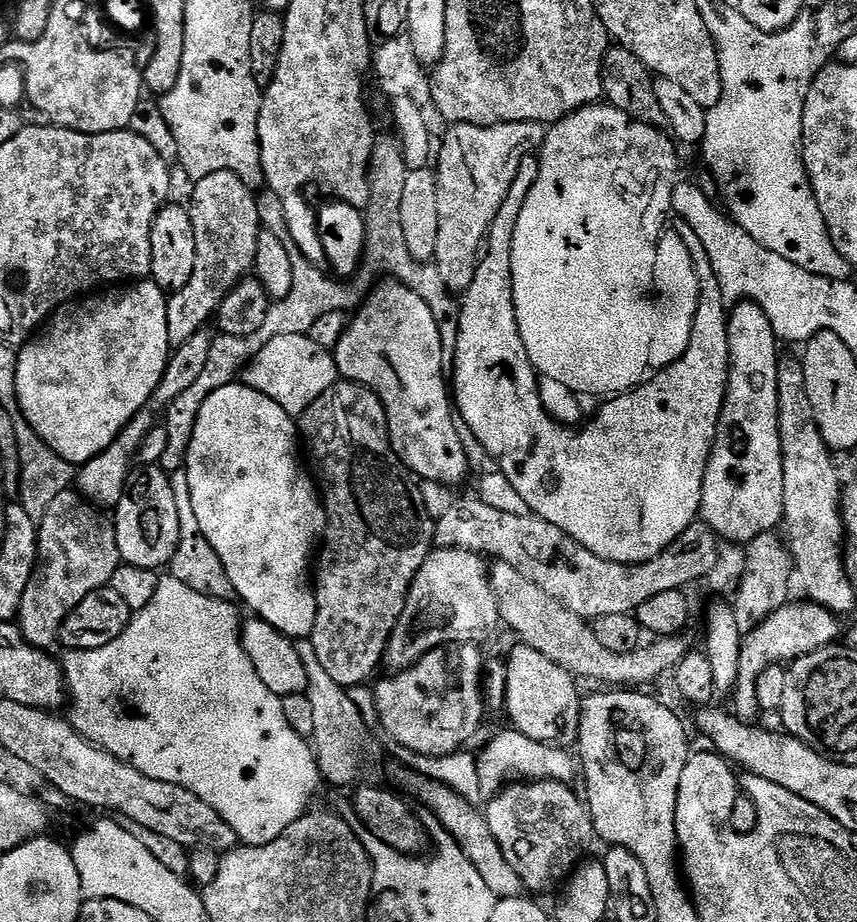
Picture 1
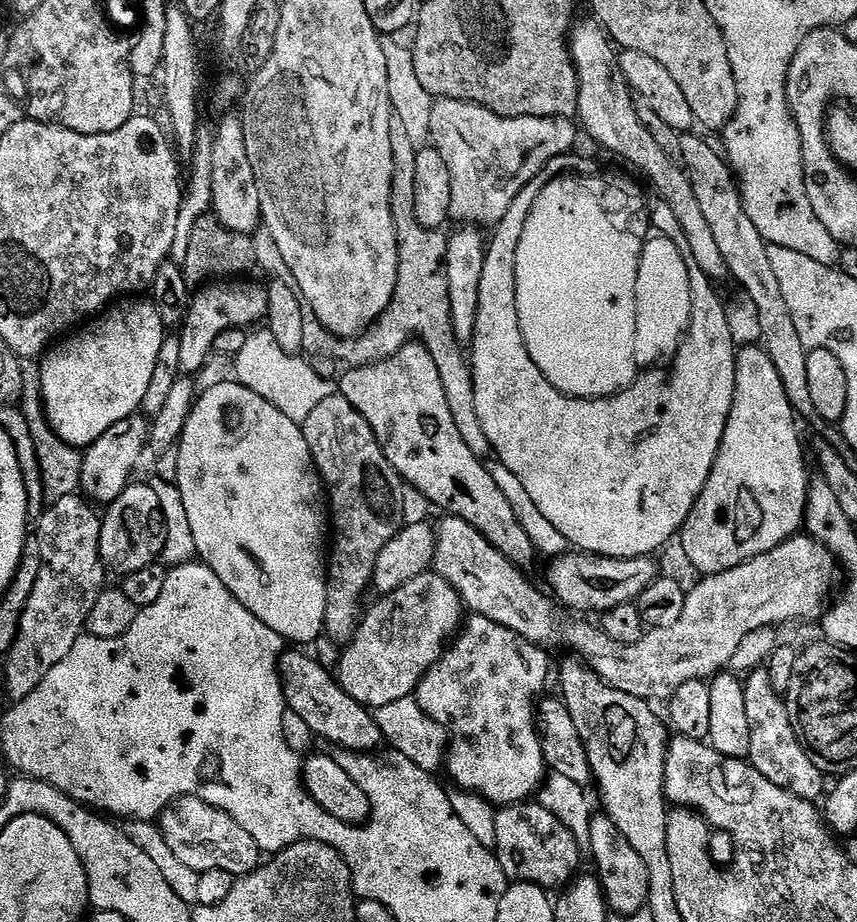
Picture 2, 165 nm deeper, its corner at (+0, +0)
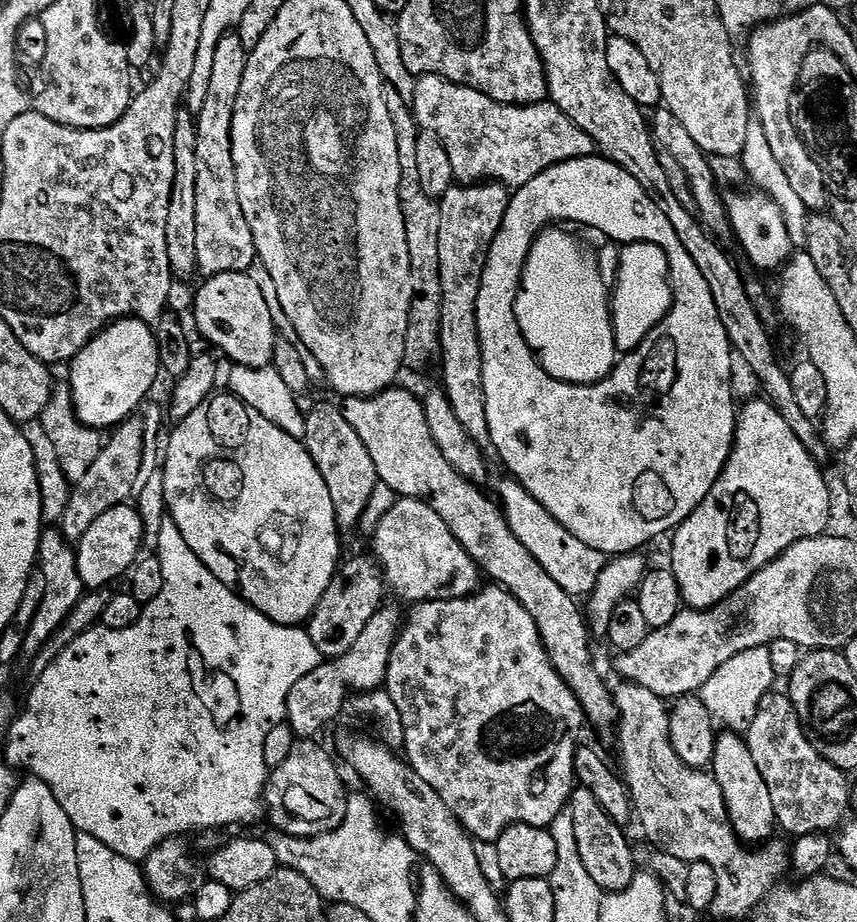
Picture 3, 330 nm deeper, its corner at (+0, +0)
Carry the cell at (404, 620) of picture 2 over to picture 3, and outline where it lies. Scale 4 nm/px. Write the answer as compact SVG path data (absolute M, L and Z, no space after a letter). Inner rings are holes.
M382 606L366 622L366 630L362 630L362 635L346 654L335 657L335 659L325 659L306 678L302 678L294 690L290 690L288 699L288 719L286 723L294 730L298 738L316 738L319 732L327 726L331 720L341 718L345 711L345 701L350 693L359 694L373 692L376 689L383 689L388 678L388 663L390 654L396 645L396 639L400 637L402 631L402 612L396 608Z

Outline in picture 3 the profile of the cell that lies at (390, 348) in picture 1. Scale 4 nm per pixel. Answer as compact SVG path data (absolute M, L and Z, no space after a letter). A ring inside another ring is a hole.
M393 386L377 396L349 396L342 404L346 422L358 430L358 438L362 438L366 450L370 450L370 458L374 458L380 483L390 486L397 497L428 502L434 514L450 526L466 554L474 558L481 573L508 591L524 607L526 614L534 618L550 662L575 693L587 723L604 732L611 728L613 731L618 724L616 698L613 689L608 689L607 682L592 665L594 636L585 609L583 612L576 605L579 604L577 597L562 590L546 574L538 559L522 546L507 524L501 505L495 499L492 501L481 485L473 484L450 466L450 462L446 462L438 442L434 442L434 434L430 432L421 397L400 387Z

